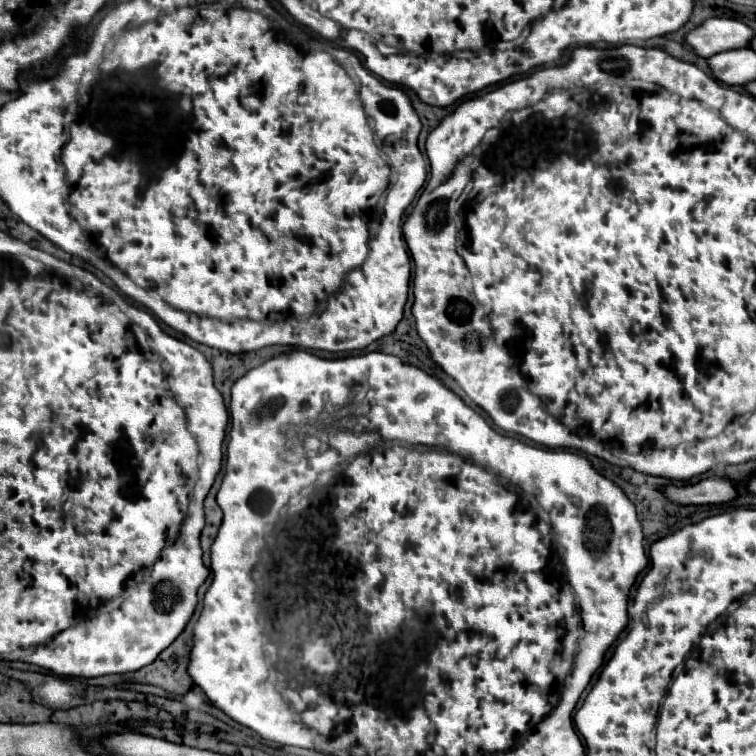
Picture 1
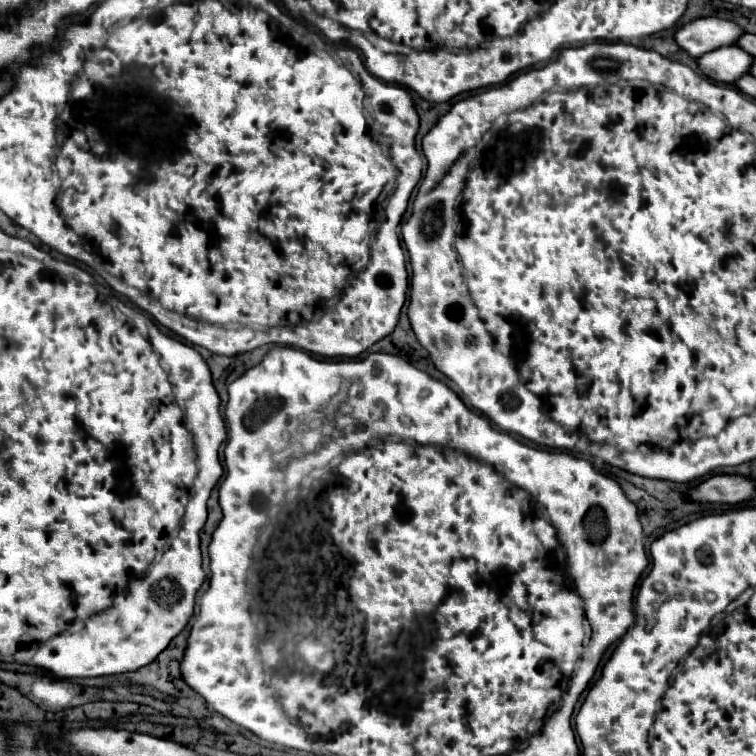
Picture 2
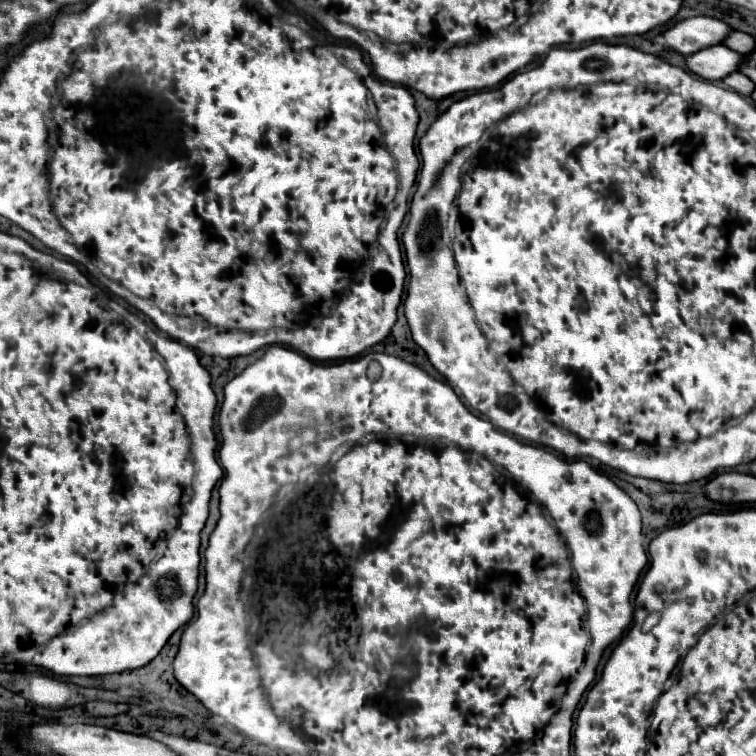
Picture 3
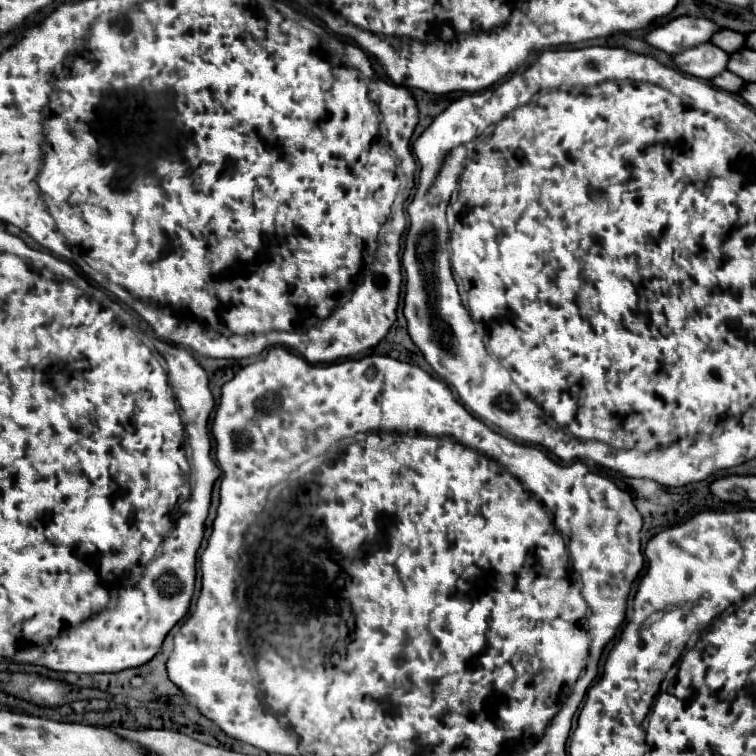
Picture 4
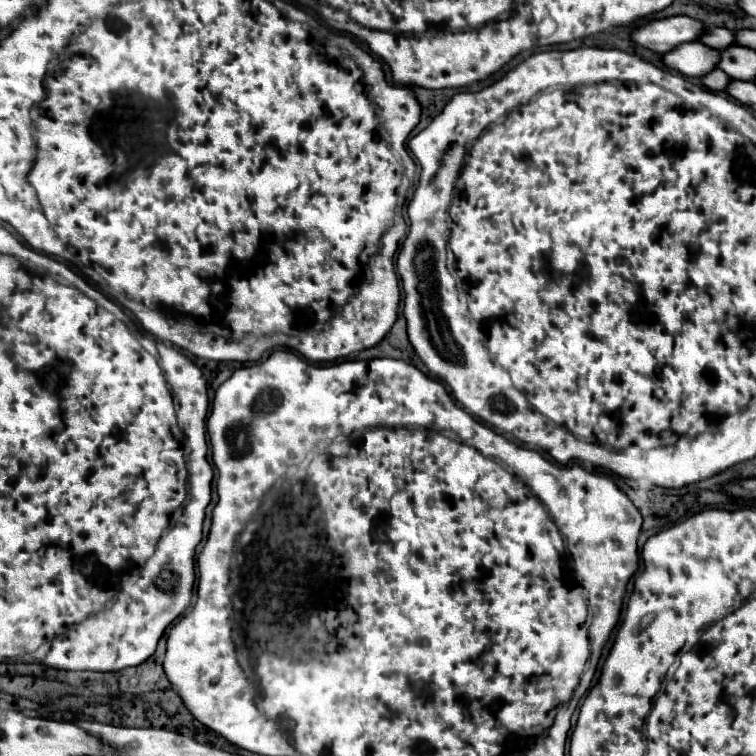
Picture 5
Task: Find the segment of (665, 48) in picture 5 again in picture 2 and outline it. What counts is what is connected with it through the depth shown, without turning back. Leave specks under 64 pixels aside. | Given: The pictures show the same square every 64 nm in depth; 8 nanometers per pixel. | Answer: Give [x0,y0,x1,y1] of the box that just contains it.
[676,18,742,58]

